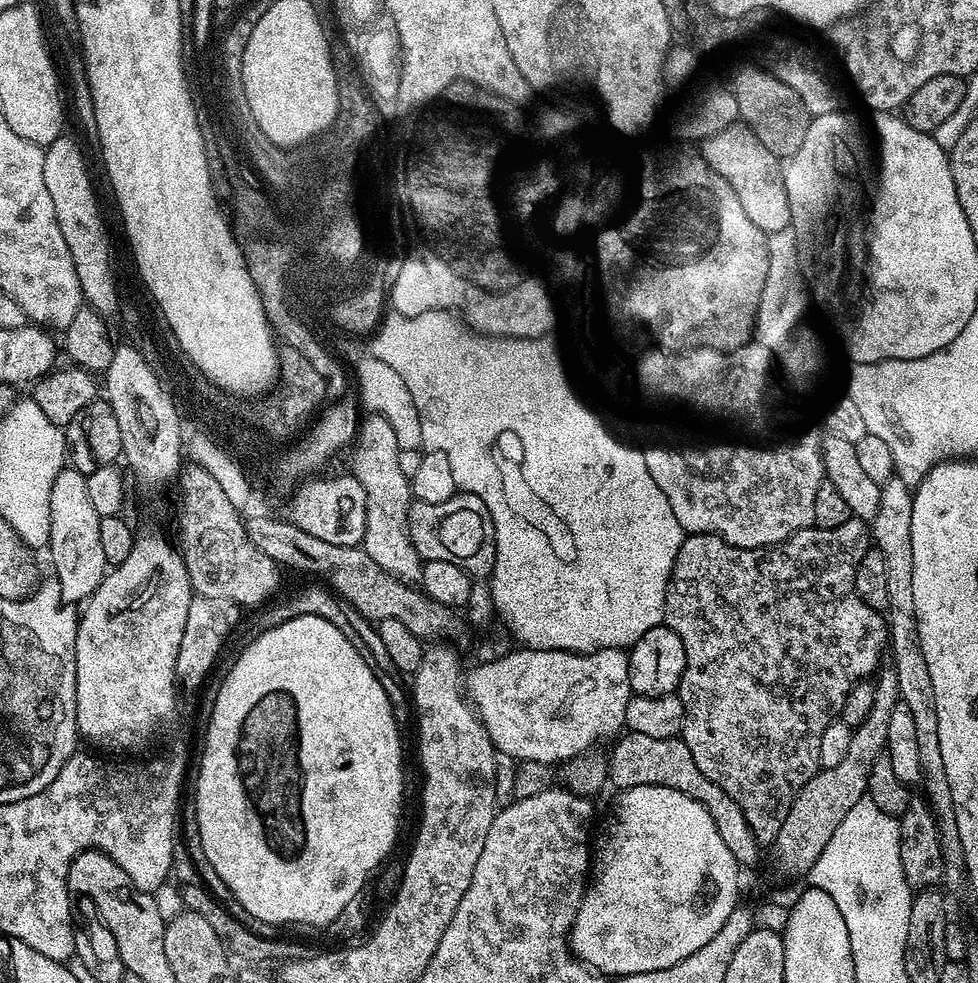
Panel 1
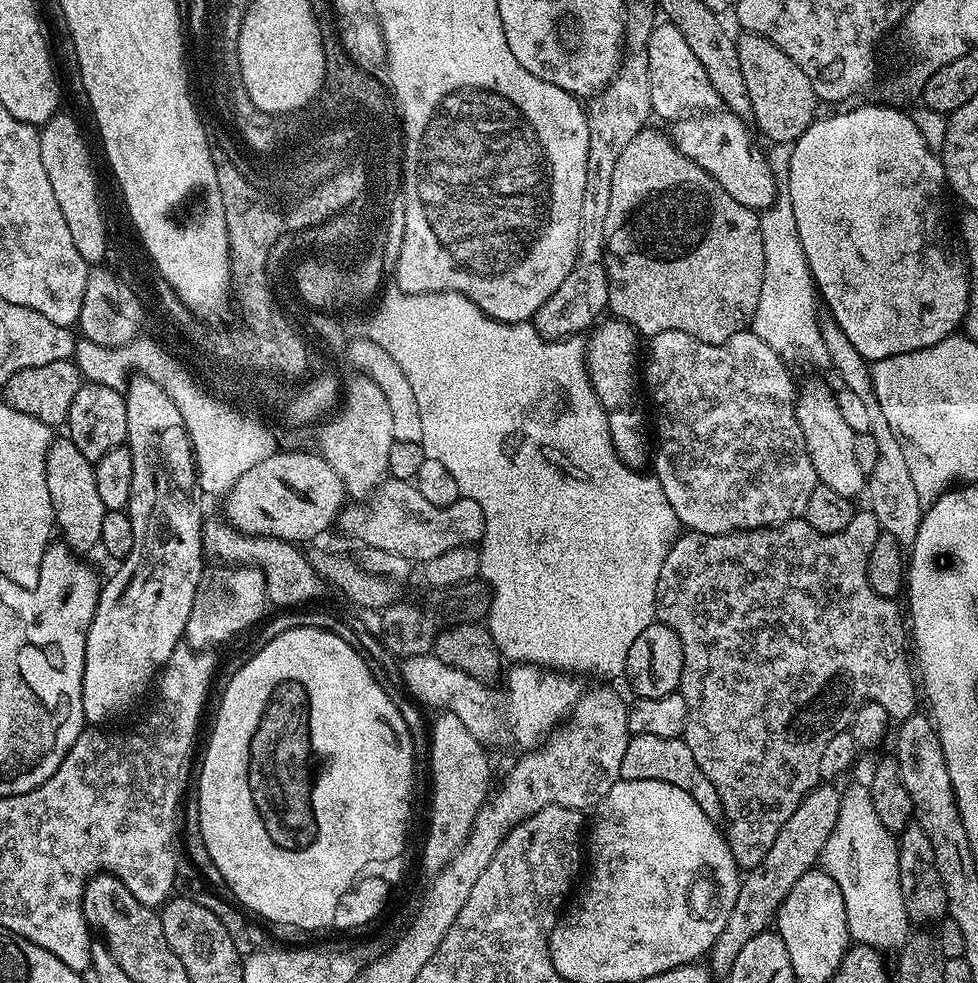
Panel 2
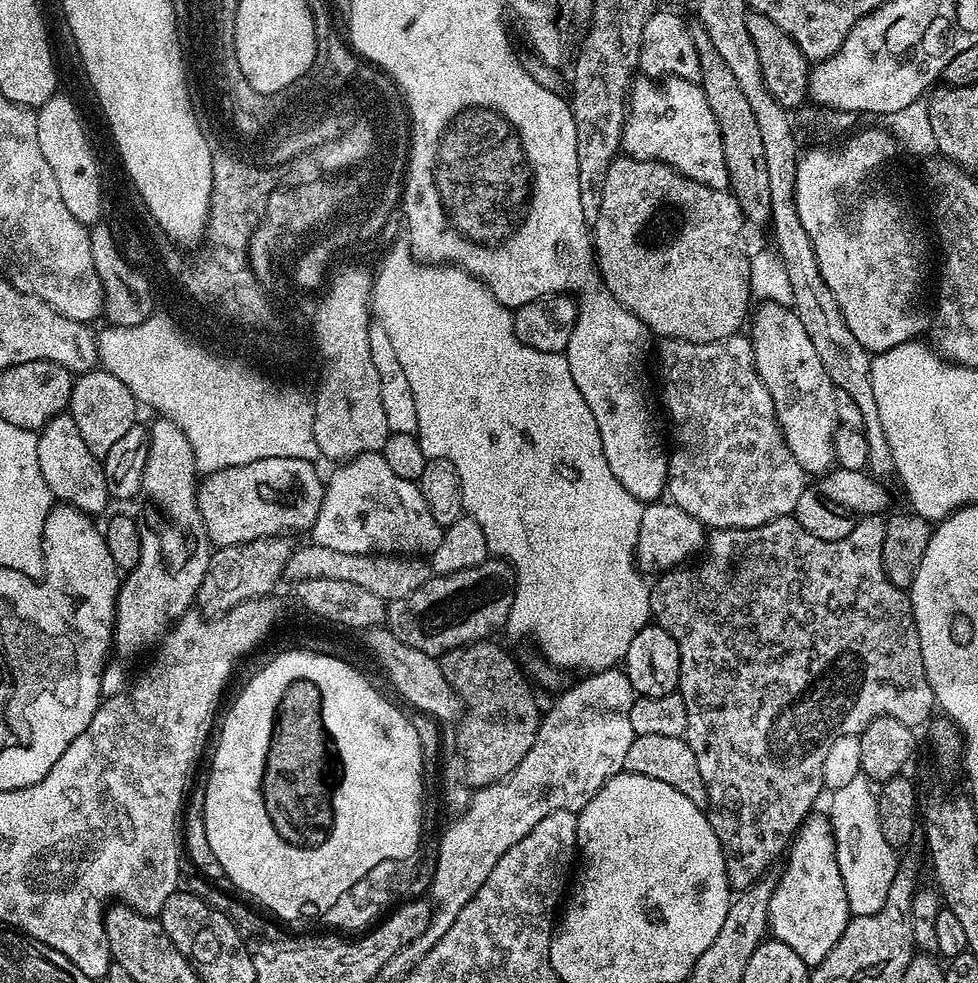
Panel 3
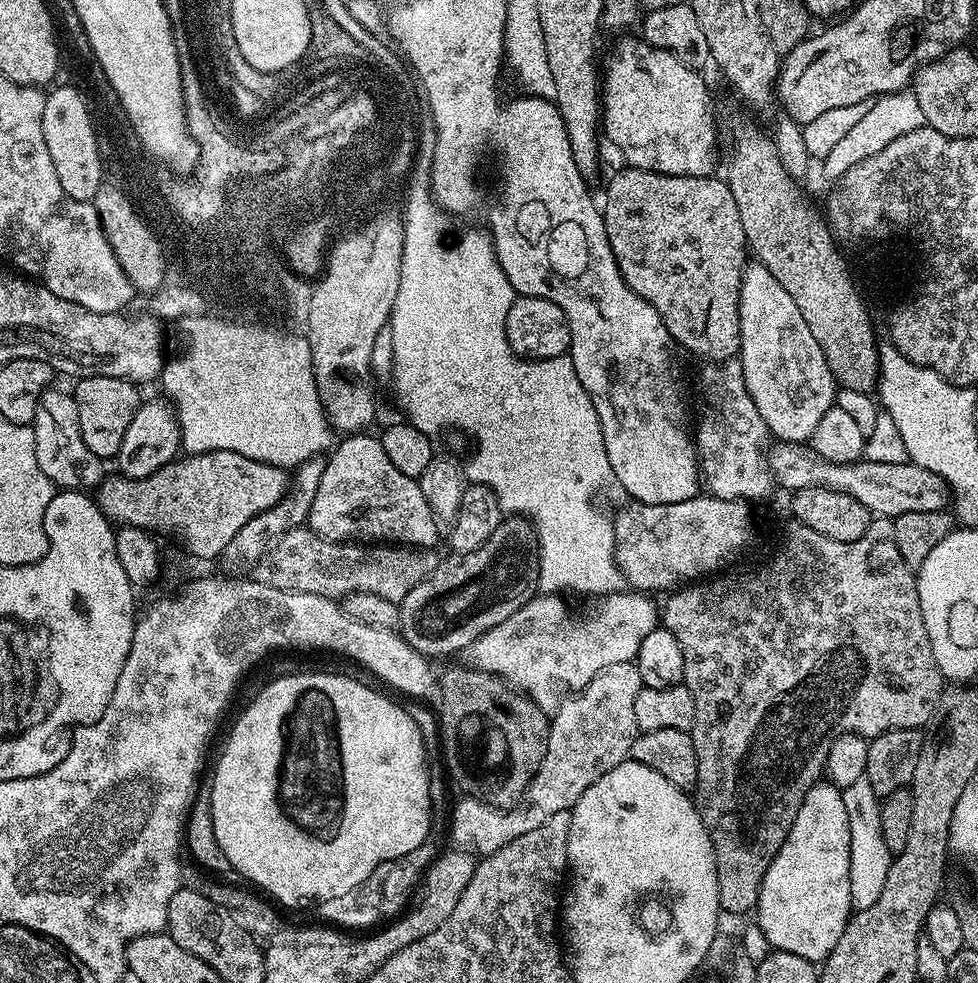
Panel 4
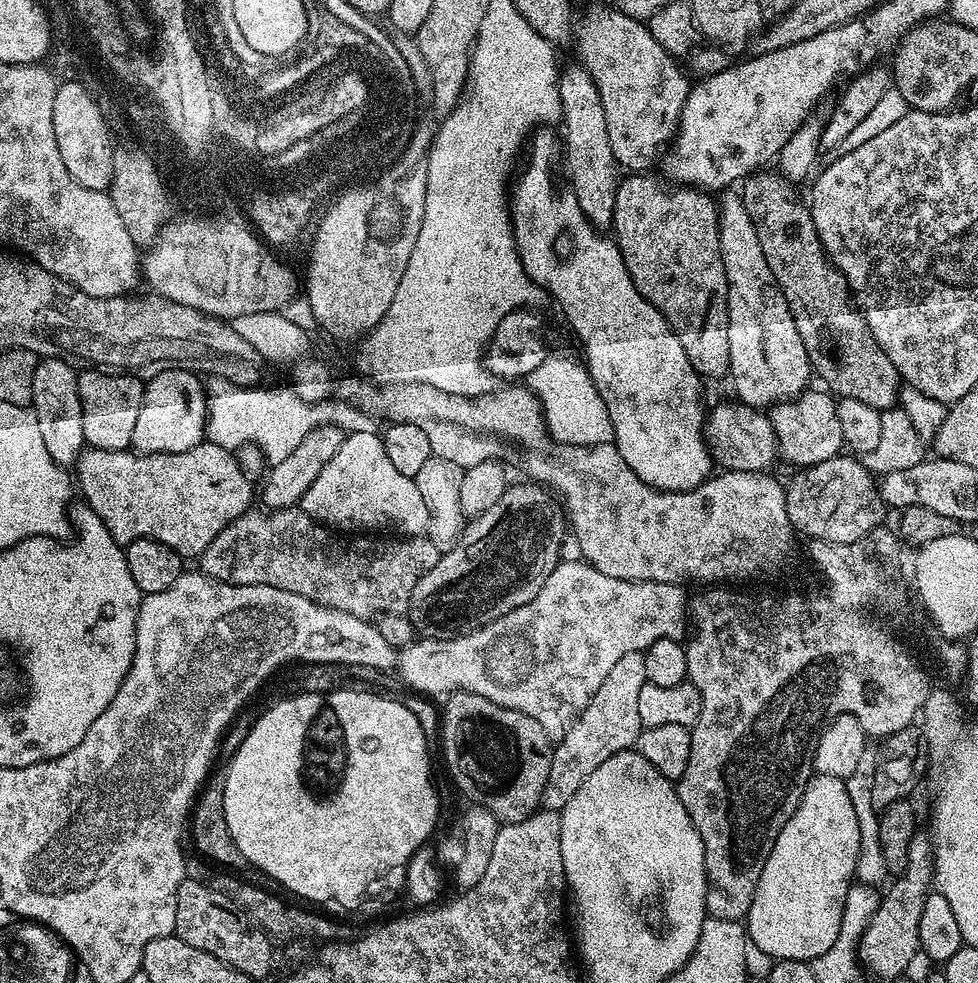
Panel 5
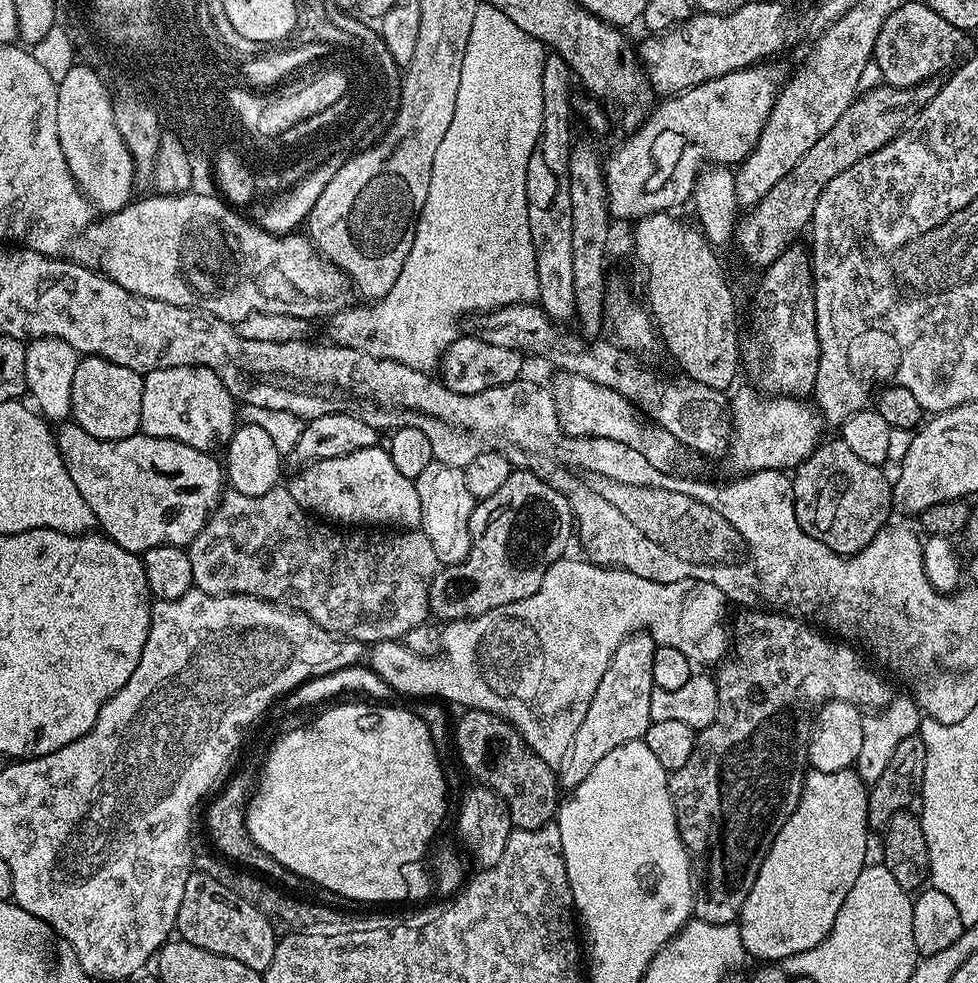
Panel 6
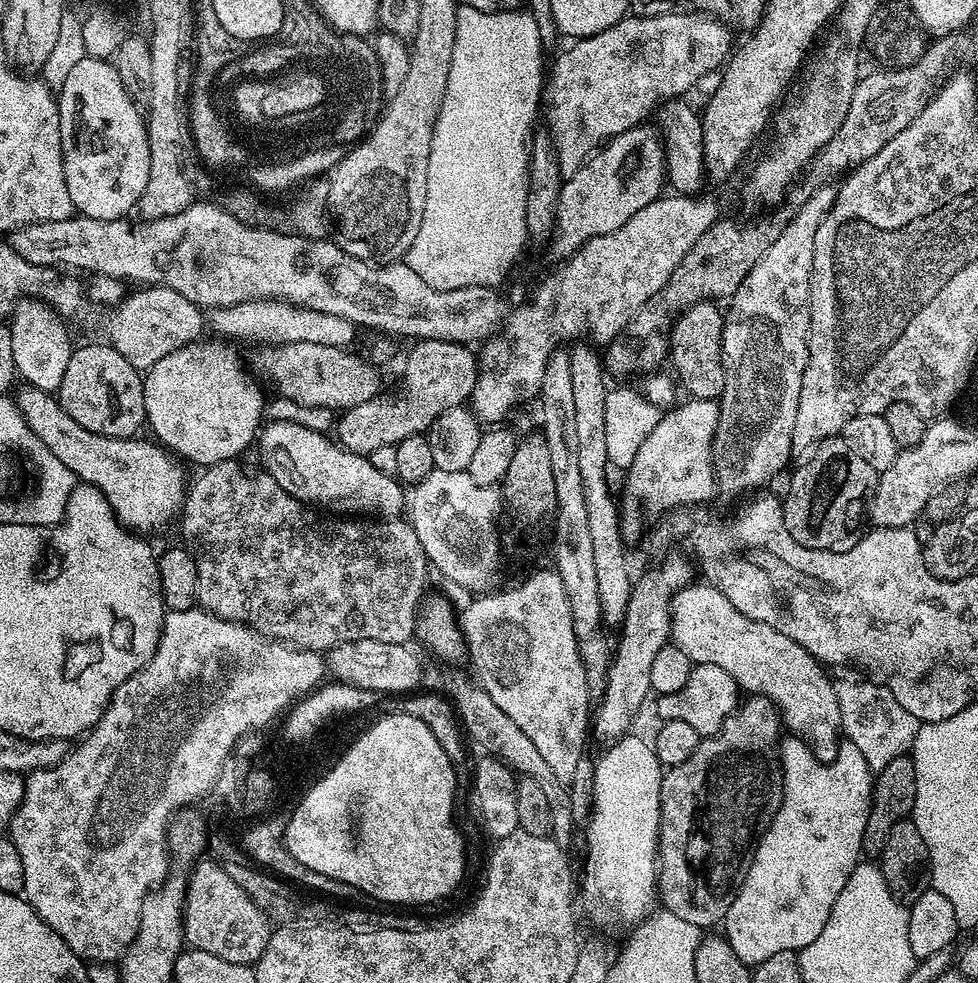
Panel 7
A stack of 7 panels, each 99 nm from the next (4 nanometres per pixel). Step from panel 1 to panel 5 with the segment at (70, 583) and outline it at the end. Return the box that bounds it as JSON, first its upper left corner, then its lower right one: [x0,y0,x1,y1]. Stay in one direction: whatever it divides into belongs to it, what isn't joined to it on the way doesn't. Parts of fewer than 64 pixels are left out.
[31,356,86,466]

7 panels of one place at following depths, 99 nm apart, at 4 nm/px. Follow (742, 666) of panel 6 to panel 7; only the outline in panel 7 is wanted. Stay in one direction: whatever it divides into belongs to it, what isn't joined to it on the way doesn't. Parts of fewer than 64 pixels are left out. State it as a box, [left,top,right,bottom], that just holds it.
[658,695,784,930]

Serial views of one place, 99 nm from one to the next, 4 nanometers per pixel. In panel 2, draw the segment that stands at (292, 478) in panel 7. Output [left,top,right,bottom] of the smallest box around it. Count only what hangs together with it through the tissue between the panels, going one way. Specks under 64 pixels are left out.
[342,495,484,562]

